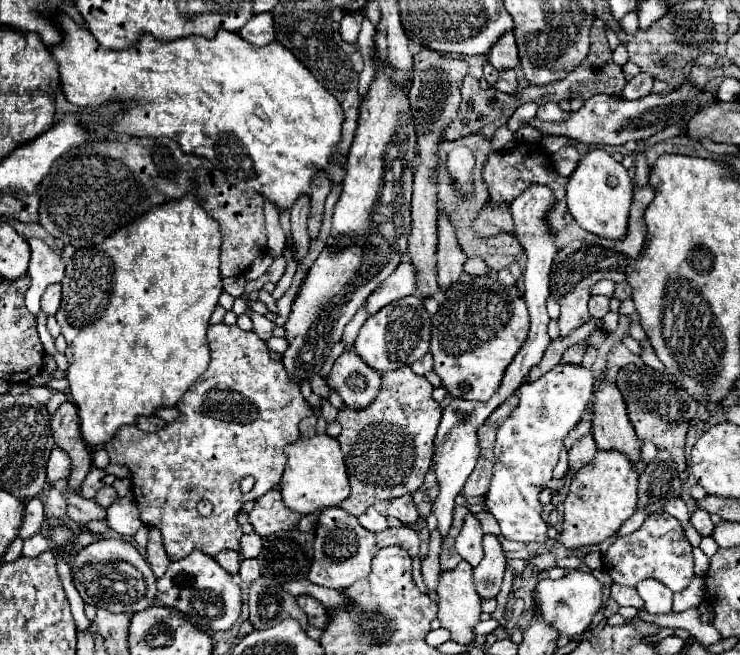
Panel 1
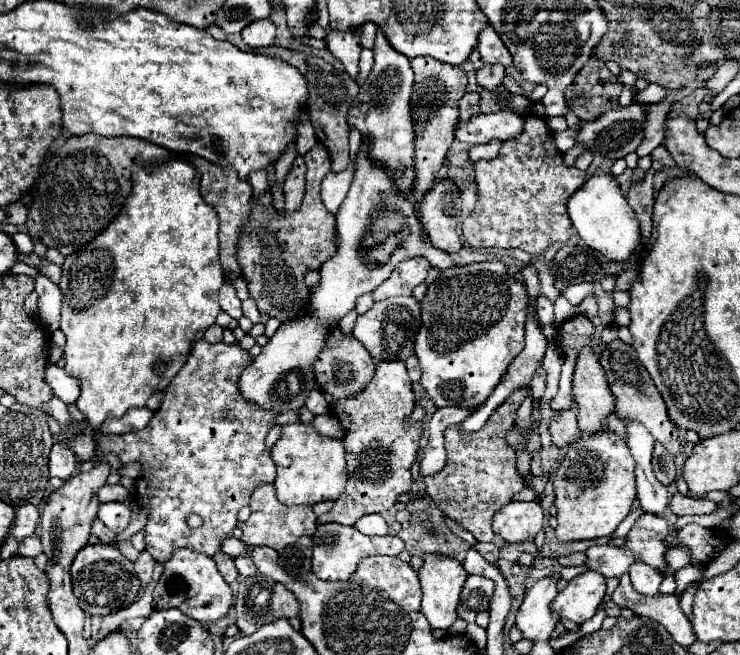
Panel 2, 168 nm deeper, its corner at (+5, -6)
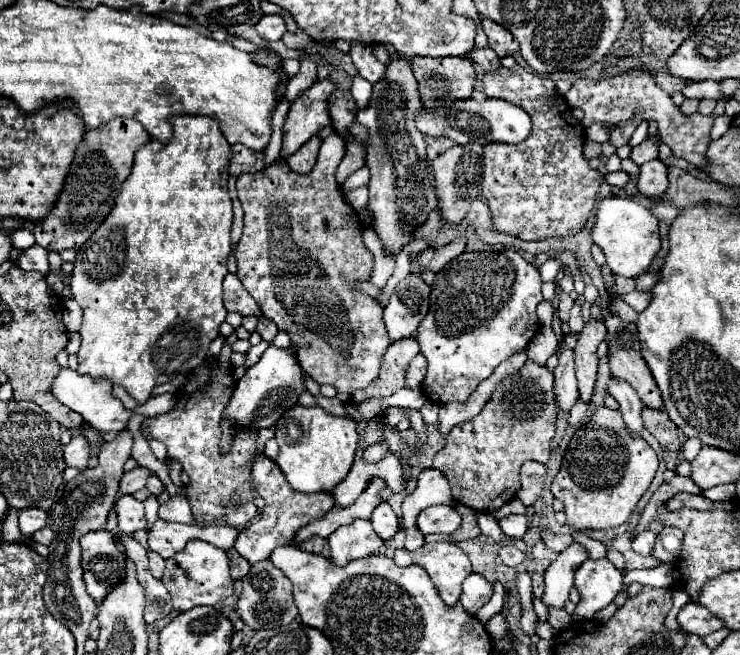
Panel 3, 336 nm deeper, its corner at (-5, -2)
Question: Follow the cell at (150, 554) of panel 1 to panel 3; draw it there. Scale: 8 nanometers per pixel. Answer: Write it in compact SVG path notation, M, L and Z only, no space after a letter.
M149 550L149 568L151 568L151 572L153 572L155 578L161 578L163 576L165 560L157 552L151 552L151 550Z

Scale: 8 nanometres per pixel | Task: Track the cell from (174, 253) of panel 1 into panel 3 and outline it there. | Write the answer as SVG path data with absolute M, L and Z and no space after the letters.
M171 116L171 126L175 138L169 144L161 144L157 140L151 140L149 144L141 146L135 154L135 164L131 170L131 176L123 184L123 190L119 192L119 200L115 200L115 208L107 216L107 222L95 230L95 234L87 240L87 246L81 246L75 258L75 268L71 274L71 290L79 306L83 308L83 324L81 324L81 348L77 352L79 358L79 374L89 374L95 380L111 380L113 384L121 384L135 400L137 404L145 404L151 398L151 392L157 384L173 380L177 374L191 372L207 358L209 344L219 336L219 326L227 316L225 304L223 304L223 278L229 274L227 270L227 256L231 252L231 198L227 192L227 178L229 178L229 158L231 158L231 146L227 144L223 132L219 130L219 124L213 118L201 118L201 116Z

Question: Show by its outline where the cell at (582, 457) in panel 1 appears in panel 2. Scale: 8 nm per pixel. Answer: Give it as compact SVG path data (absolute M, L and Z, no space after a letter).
M575 402L569 408L559 410L559 416L549 422L549 434L551 434L553 444L559 448L581 436L579 426L577 426L577 404Z

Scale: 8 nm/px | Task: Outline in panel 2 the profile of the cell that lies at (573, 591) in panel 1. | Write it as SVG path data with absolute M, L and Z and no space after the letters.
M587 570L585 574L579 574L569 580L565 590L557 594L553 610L559 612L561 618L569 618L577 624L583 624L597 612L605 590L605 578L601 578L601 574L597 574L595 570Z

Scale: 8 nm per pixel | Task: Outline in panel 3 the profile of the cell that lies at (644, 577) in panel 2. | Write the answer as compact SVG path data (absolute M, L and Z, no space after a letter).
M651 530L637 534L637 538L633 540L633 550L641 556L651 556L651 550L655 546L655 538L657 538L657 534L653 534Z

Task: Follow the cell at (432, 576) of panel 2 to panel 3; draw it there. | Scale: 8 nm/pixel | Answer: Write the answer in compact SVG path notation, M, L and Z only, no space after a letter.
M433 542L425 544L417 552L409 552L405 548L395 552L393 558L399 566L419 564L427 570L431 576L435 588L439 590L441 600L447 608L455 606L459 602L459 596L463 592L461 584L471 574L471 562L469 556L453 542Z

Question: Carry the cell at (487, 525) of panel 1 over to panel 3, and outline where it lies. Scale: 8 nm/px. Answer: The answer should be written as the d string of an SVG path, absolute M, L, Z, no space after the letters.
M527 362L515 376L507 376L497 386L491 400L475 418L451 428L445 446L433 458L433 468L447 476L455 502L477 512L495 514L519 492L519 468L523 462L537 460L547 464L555 418L553 374L545 366Z

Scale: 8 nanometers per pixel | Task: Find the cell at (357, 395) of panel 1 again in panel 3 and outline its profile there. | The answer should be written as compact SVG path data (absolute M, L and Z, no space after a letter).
M333 132L321 142L317 164L309 174L295 174L281 160L261 172L241 174L237 178L237 194L245 212L245 226L235 256L241 284L261 306L261 312L271 318L279 330L285 330L291 336L305 374L317 384L331 384L337 392L353 394L379 376L383 354L391 342L387 330L383 330L383 308L375 298L349 290L353 280L369 280L373 254L363 244L363 224L357 212L345 202L341 186L335 180L343 156L345 142Z

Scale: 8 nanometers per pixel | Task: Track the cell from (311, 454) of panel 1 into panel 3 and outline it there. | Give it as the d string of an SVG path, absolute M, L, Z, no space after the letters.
M295 406L287 410L287 414L283 414L275 424L275 440L279 444L277 466L283 470L289 486L303 494L331 492L339 482L343 482L355 462L359 446L355 420L333 416L319 406Z

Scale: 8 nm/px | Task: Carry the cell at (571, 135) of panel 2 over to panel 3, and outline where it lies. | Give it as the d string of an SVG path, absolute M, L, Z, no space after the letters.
M627 72L627 74L619 74L615 78L609 80L601 80L601 82L581 82L575 80L573 86L569 88L569 92L563 96L567 100L569 106L577 106L585 112L583 116L583 126L589 128L593 122L609 122L609 124L619 124L623 120L629 120L635 112L641 114L643 120L657 120L659 124L659 136L663 138L663 142L667 142L667 146L673 150L673 154L677 158L687 160L689 164L693 164L695 168L703 168L707 166L709 158L705 156L707 146L711 142L711 126L713 126L713 114L703 116L699 112L685 116L669 98L667 92L663 92L653 76L649 72Z

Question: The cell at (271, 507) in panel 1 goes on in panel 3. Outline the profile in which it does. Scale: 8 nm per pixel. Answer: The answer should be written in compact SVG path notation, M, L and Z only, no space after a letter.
M265 456L259 458L253 466L253 484L255 484L259 496L265 500L265 508L255 522L251 522L247 528L241 530L241 534L235 542L235 550L251 566L255 562L269 560L269 554L273 552L273 548L293 544L295 530L301 530L309 522L323 518L335 506L335 498L331 494L295 494L295 490L291 490L291 486L287 486L287 480L283 478L283 472L279 470L279 466L275 466L275 462Z

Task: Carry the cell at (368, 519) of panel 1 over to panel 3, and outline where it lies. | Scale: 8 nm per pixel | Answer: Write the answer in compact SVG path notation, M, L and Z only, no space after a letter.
M381 502L381 504L375 508L375 512L373 512L373 516L371 516L371 524L373 524L375 532L377 532L383 540L393 538L395 532L397 532L397 516L395 516L395 512L391 510L391 506L389 506L387 502Z

